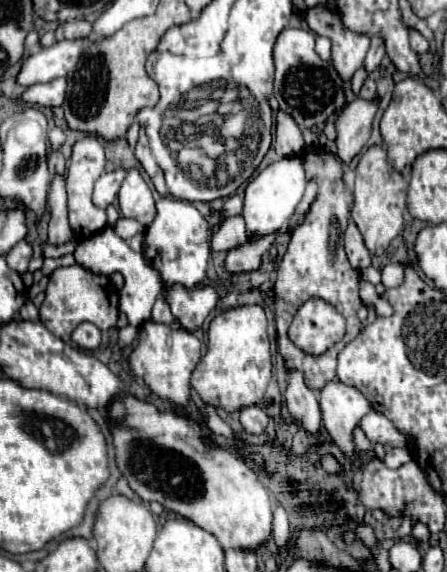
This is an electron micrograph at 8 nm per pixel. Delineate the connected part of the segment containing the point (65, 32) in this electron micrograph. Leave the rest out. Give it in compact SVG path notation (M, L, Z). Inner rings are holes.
M71 20L71 22L59 24L55 38L57 40L73 40L73 38L85 38L91 34L93 34L93 28L87 20Z

